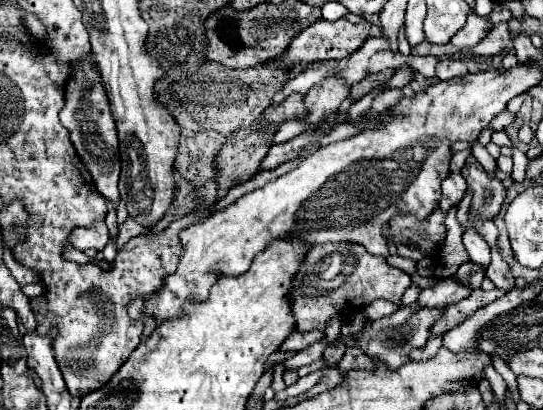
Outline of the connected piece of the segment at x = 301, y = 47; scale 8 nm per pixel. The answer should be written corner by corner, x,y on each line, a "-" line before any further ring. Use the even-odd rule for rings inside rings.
337,19
337,21
315,21
313,25
305,27
299,35
295,35
295,39
289,43
287,51
283,51
283,55
279,55
273,61
281,61
283,65
289,67
307,67
311,63
319,63
319,61
327,61
327,59
345,59
347,55
351,55
353,51
357,51
363,41
369,37
367,35
369,23
361,23
361,25
351,25
345,19

